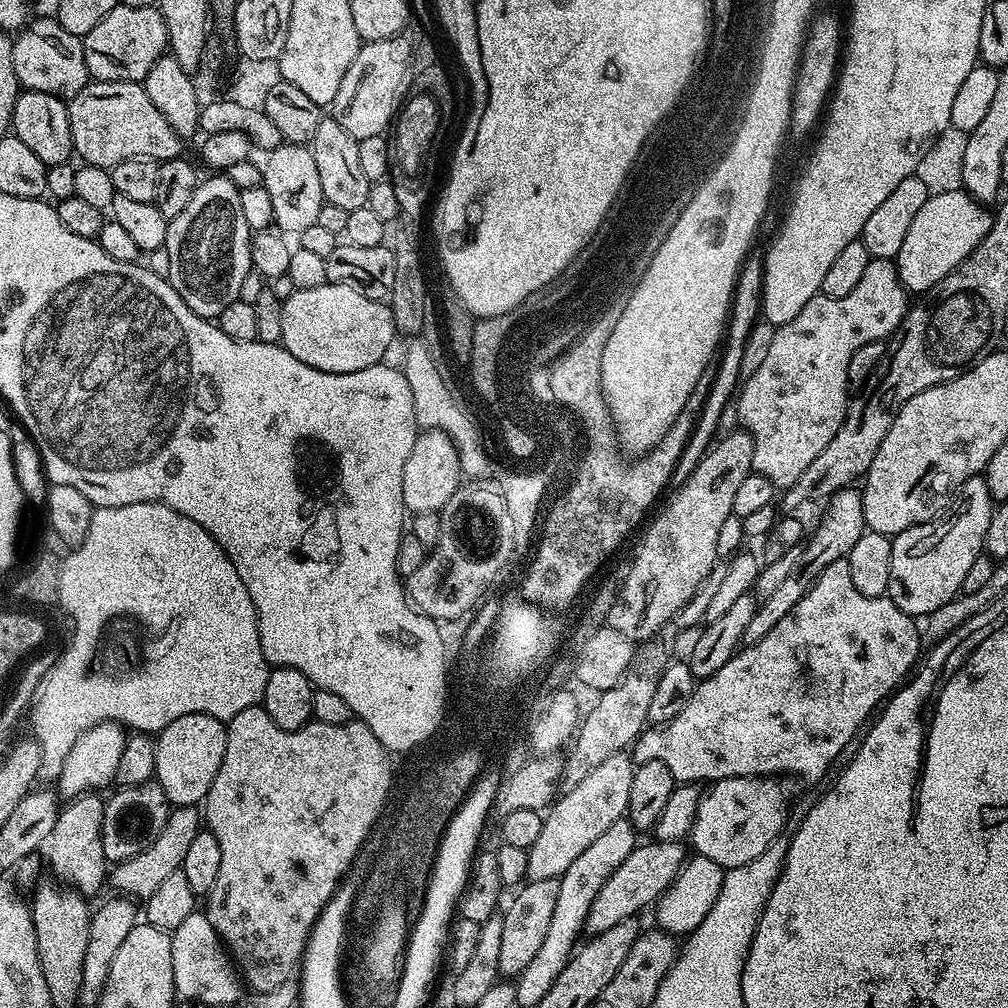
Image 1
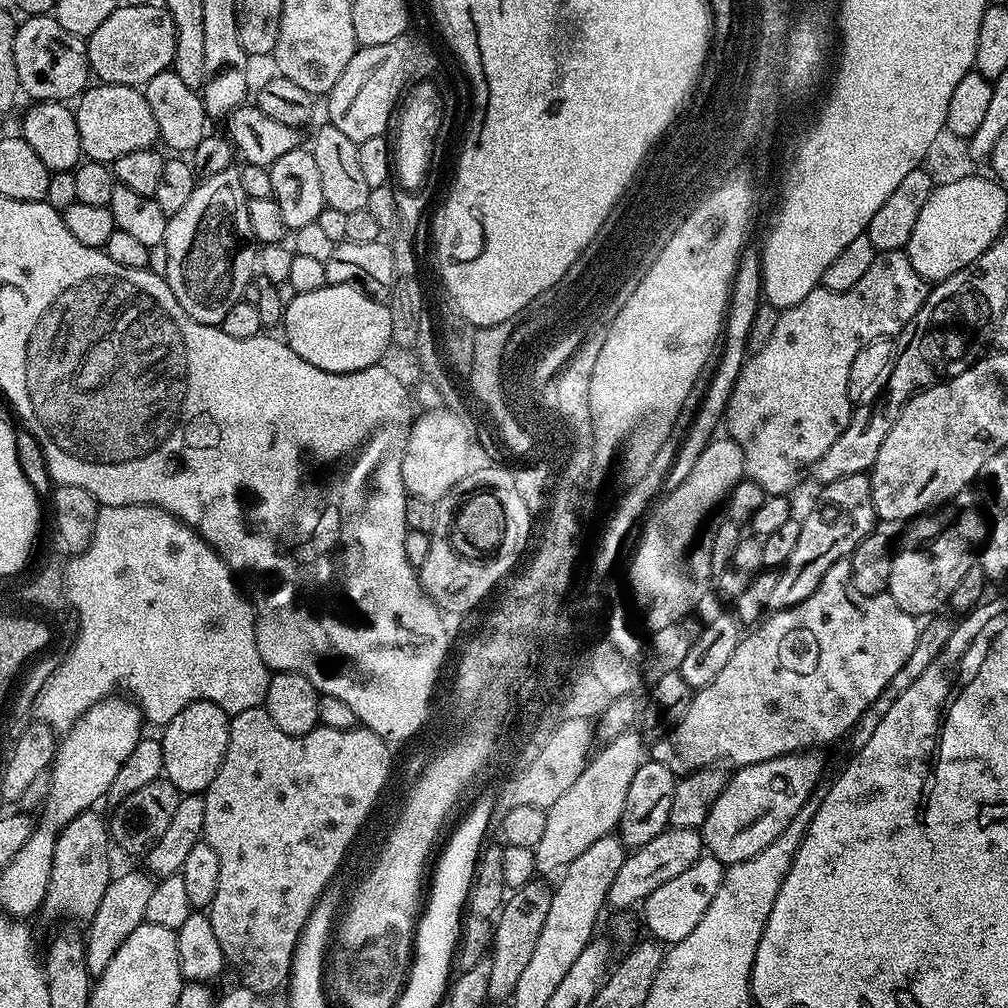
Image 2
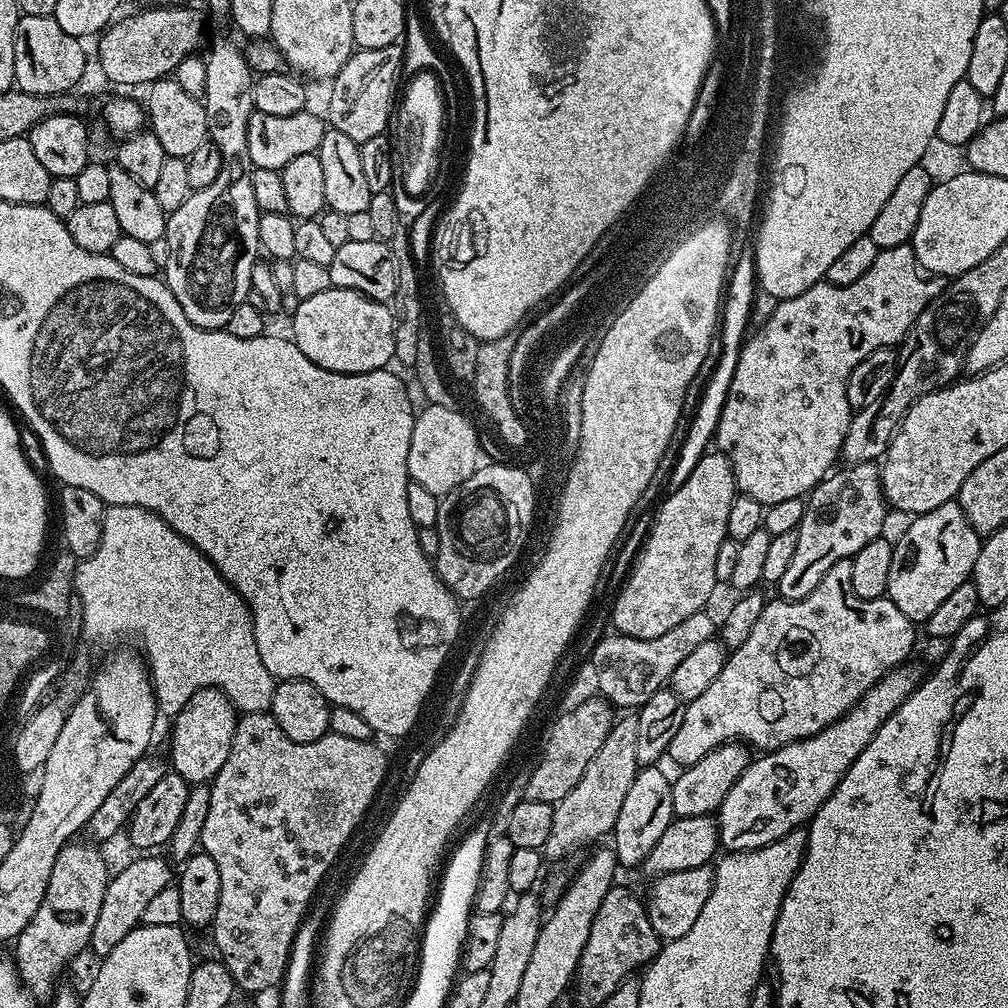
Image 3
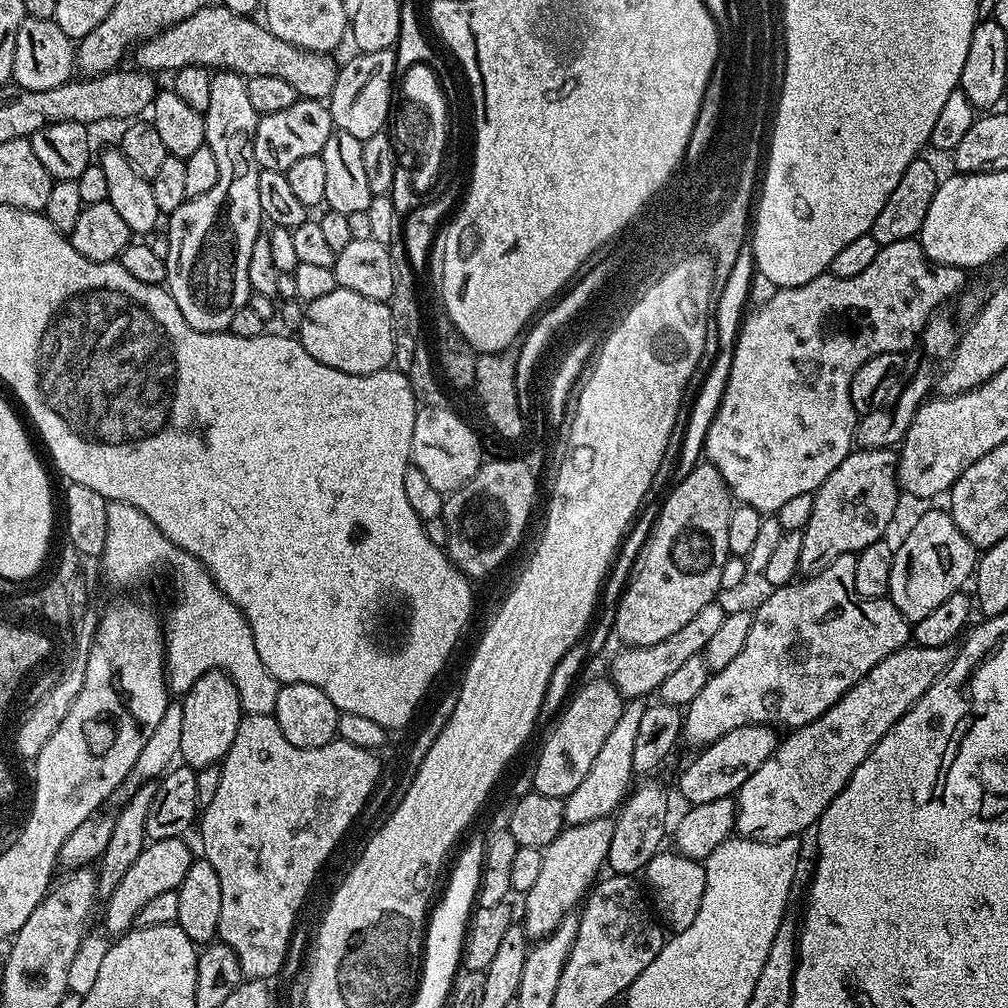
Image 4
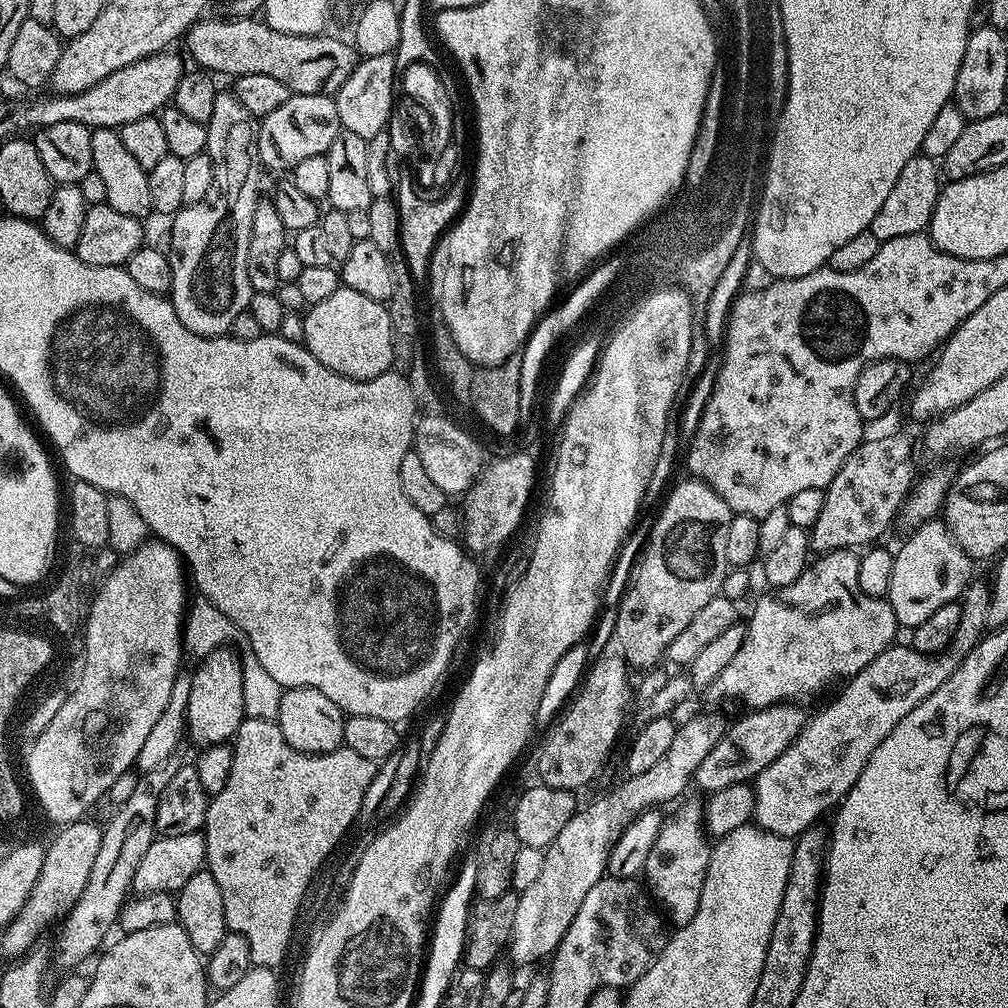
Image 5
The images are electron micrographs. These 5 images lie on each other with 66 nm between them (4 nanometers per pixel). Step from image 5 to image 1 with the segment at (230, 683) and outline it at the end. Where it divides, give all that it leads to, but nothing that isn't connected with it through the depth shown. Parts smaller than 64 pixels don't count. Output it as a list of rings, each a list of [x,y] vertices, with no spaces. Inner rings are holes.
[[[186,714],[182,718],[174,718],[170,726],[163,728],[155,737],[156,742],[156,774],[155,781],[162,786],[169,805],[196,806],[203,801],[210,790],[210,782],[214,782],[214,774],[218,774],[218,766],[222,766],[222,754],[226,754],[225,721],[206,714]]]

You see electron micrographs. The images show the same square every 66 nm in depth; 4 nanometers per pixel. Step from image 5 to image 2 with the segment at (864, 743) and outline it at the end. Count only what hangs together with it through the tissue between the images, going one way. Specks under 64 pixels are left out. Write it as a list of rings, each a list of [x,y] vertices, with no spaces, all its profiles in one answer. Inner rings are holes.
[[[815,751],[791,752],[778,758],[770,758],[766,762],[757,764],[747,764],[745,768],[736,768],[728,777],[728,784],[718,794],[718,798],[712,804],[710,814],[706,818],[702,829],[704,846],[707,855],[713,856],[716,860],[721,860],[721,865],[737,864],[746,858],[754,858],[766,846],[778,838],[790,826],[792,821],[799,817],[804,811],[804,803],[812,796],[812,791],[816,788],[816,783],[820,780],[820,771],[824,764],[819,760]]]

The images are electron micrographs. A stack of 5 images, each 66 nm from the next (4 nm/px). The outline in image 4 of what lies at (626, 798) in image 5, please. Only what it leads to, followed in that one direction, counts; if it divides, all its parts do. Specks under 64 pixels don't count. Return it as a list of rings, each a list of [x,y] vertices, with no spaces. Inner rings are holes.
[[[607,816],[594,822],[573,824],[565,827],[564,831],[558,834],[558,838],[554,838],[554,842],[550,842],[550,846],[542,850],[544,853],[542,871],[534,886],[530,886],[530,890],[522,896],[524,900],[522,923],[524,931],[533,941],[549,936],[560,925],[562,918],[577,911],[578,905],[587,897],[601,875],[600,867],[603,869],[607,865],[614,828],[615,819]]]

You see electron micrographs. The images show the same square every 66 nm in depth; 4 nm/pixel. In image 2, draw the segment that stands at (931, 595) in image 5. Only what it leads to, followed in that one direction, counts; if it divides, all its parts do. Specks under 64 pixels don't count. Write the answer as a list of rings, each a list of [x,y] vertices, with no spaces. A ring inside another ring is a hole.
[[[965,490],[939,510],[913,519],[905,528],[908,529],[904,537],[900,544],[898,540],[892,553],[887,595],[892,596],[906,614],[928,618],[947,605],[958,581],[972,564],[977,563],[978,553],[986,539],[986,520],[984,524],[975,494],[972,490]]]

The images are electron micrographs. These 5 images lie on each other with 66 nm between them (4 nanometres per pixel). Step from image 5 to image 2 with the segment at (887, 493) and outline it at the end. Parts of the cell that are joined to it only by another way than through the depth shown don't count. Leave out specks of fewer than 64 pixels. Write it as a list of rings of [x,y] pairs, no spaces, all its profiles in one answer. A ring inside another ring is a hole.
[[[867,473],[847,475],[846,478],[840,478],[836,482],[825,485],[820,492],[814,510],[808,517],[800,520],[800,533],[794,551],[791,552],[790,558],[784,563],[783,568],[779,569],[776,585],[770,593],[770,602],[767,605],[772,612],[781,612],[783,608],[793,608],[798,606],[798,602],[810,598],[810,594],[814,594],[814,590],[818,590],[818,582],[822,582],[822,574],[826,574],[826,570],[830,570],[830,566],[834,566],[834,562],[848,559],[858,546],[858,542],[862,542],[862,538],[866,538],[877,527],[871,477]]]

